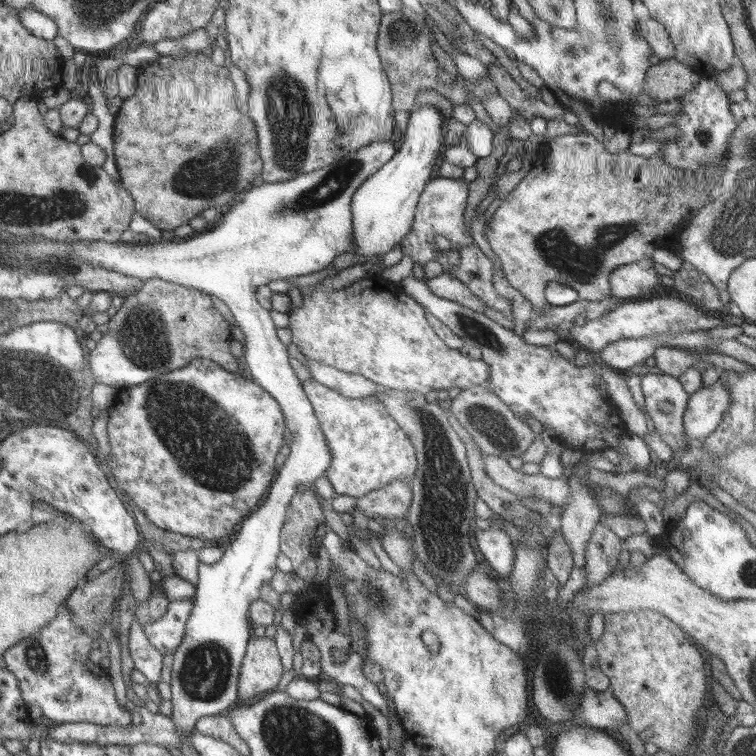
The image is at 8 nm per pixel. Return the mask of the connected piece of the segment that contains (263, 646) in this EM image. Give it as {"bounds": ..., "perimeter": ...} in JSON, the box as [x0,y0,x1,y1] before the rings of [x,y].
{"bounds":[237,638,281,706],"perimeter":[[[251,638],[251,644],[247,646],[247,654],[241,664],[239,674],[239,702],[237,706],[243,706],[243,700],[269,694],[277,686],[281,678],[281,666],[277,656],[277,646],[269,638]]]}

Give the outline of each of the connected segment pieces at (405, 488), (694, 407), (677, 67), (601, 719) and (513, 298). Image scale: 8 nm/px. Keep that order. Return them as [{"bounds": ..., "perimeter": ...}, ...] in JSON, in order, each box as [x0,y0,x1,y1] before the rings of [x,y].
[{"bounds":[355,480,413,518],"perimeter":[[[399,480],[383,486],[381,490],[373,490],[365,498],[355,500],[355,508],[363,512],[367,518],[405,518],[409,512],[409,506],[413,502],[411,498],[411,484],[409,480]]]},{"bounds":[683,380,729,442],"perimeter":[[[717,380],[709,388],[699,388],[695,394],[689,396],[687,408],[683,412],[683,434],[685,440],[699,442],[707,438],[721,422],[723,412],[729,404],[729,392],[723,380]]]},{"bounds":[645,60,701,102],"perimeter":[[[661,60],[651,66],[645,76],[645,94],[657,98],[659,102],[671,102],[689,94],[701,80],[701,74],[691,66],[679,64],[675,60]]]},{"bounds":[577,688,627,734],"perimeter":[[[587,688],[579,700],[577,716],[587,728],[607,730],[609,734],[615,734],[627,722],[627,712],[611,690],[595,692]]]},{"bounds":[469,214,533,334],"perimeter":[[[479,214],[479,216],[473,216],[471,218],[471,232],[469,232],[469,236],[471,236],[471,240],[477,244],[477,248],[481,250],[481,254],[483,256],[487,256],[487,260],[491,262],[491,264],[495,264],[495,274],[493,274],[493,290],[501,296],[501,298],[505,298],[505,300],[509,300],[511,302],[511,312],[513,312],[513,320],[517,322],[515,324],[515,328],[513,328],[513,332],[517,332],[517,334],[525,334],[525,330],[521,330],[523,328],[523,320],[531,320],[533,318],[533,308],[531,308],[531,302],[527,302],[517,290],[513,290],[509,284],[507,284],[507,280],[505,280],[505,274],[503,274],[503,270],[501,270],[501,264],[499,264],[499,258],[491,252],[491,246],[489,246],[489,242],[487,242],[487,236],[485,236],[485,218],[483,218],[483,214]]]}]

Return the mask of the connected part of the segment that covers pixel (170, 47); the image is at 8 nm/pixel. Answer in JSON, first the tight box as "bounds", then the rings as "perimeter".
{"bounds":[153,28,215,58],"perimeter":[[[197,28],[183,38],[163,40],[153,44],[159,56],[171,56],[171,58],[181,58],[185,52],[207,52],[207,48],[213,48],[213,46],[215,46],[215,40],[209,40],[209,34],[205,28]]]}

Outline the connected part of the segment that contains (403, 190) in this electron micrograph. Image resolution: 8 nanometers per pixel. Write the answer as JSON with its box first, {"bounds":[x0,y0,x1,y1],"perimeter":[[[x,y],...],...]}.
{"bounds":[349,106,445,256],"perimeter":[[[421,106],[409,114],[405,128],[405,140],[399,146],[399,152],[391,162],[387,162],[379,172],[371,174],[351,198],[353,214],[353,242],[355,246],[349,254],[357,256],[383,256],[391,254],[409,234],[415,222],[415,210],[419,204],[419,194],[423,194],[427,180],[431,178],[435,158],[441,152],[441,124],[445,116],[435,106]]]}

